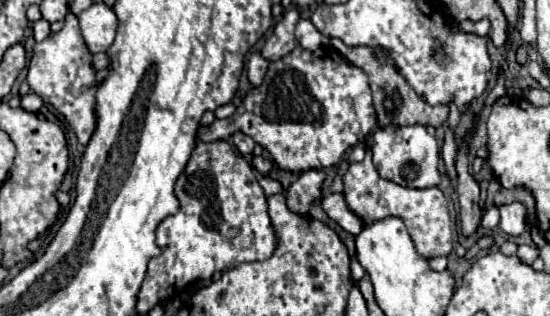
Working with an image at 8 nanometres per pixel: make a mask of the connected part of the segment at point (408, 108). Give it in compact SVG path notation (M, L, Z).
M333 38L331 44L345 56L347 62L359 66L367 72L369 84L373 88L373 104L377 110L377 120L381 126L405 126L405 124L423 124L423 126L441 126L447 122L449 106L429 106L415 90L405 82L405 76L393 66L393 58L385 48L371 48L371 46L345 46L341 40Z

